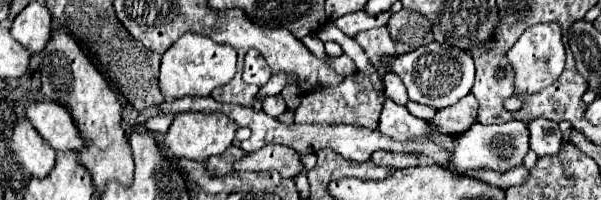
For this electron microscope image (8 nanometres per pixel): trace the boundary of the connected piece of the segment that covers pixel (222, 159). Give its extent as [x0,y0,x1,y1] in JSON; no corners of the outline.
[207,146,245,176]

